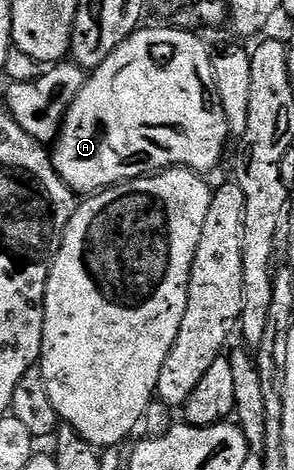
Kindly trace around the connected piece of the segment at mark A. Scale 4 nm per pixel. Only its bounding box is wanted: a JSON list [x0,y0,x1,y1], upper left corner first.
[51,26,231,196]

